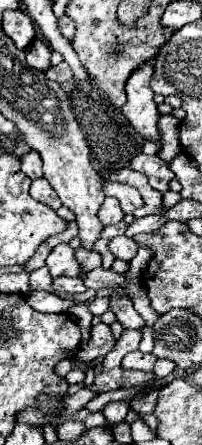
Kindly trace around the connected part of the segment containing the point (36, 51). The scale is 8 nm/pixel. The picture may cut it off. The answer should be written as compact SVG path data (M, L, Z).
M34 39L34 43L26 49L26 61L34 69L48 71L50 69L50 53L52 53L52 49L48 47L46 41Z

